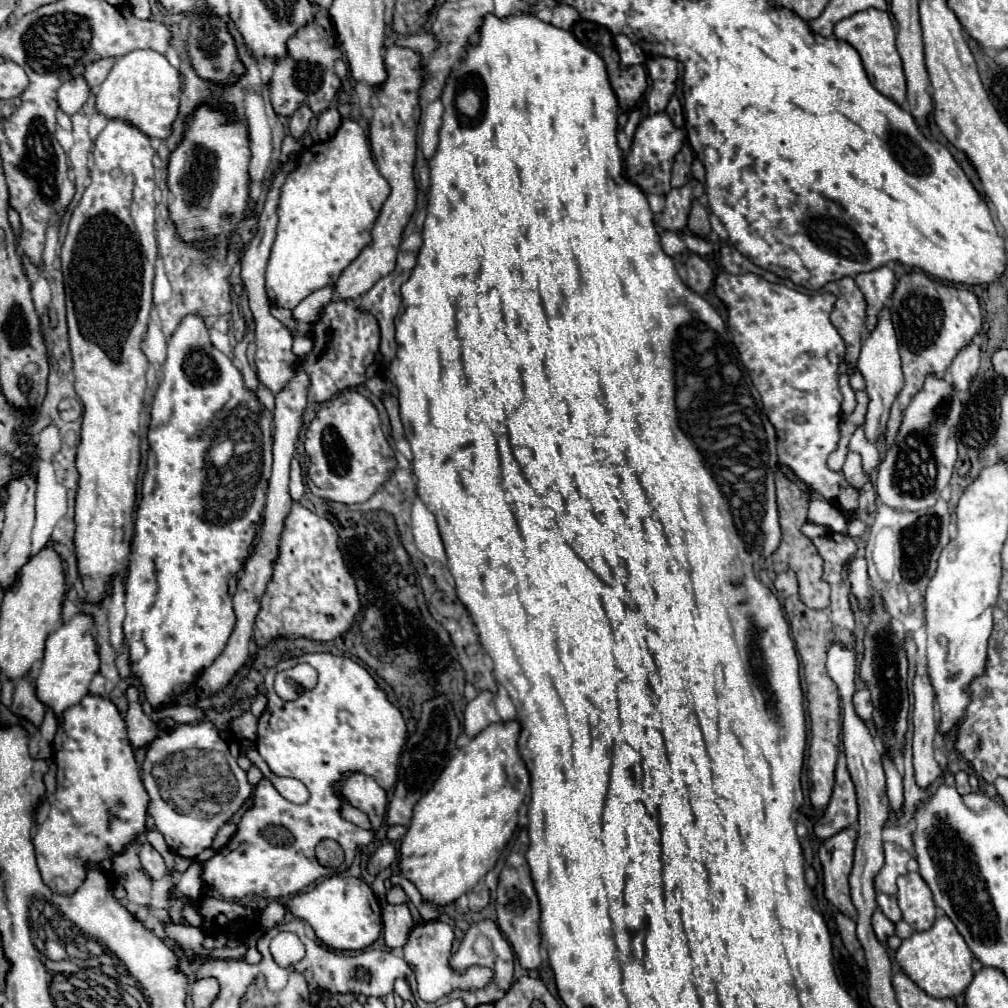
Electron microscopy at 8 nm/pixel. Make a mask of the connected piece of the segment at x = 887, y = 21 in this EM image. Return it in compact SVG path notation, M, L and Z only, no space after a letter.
M869 8L865 12L857 12L841 22L835 24L835 38L841 38L849 42L861 56L865 72L869 76L869 82L887 98L891 98L895 104L905 104L905 76L901 68L901 58L895 48L895 28L891 22L891 16L887 12Z

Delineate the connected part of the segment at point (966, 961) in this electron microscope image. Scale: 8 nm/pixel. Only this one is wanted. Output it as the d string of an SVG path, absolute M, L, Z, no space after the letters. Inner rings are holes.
M947 916L937 918L929 930L915 932L907 940L903 940L895 954L895 962L923 992L933 998L957 998L973 980L973 954Z

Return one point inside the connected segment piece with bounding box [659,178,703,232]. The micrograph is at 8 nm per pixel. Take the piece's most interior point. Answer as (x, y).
(674, 217)

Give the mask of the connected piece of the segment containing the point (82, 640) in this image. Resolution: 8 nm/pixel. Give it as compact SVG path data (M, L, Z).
M75 614L67 624L63 624L57 632L53 632L47 640L41 670L35 680L35 694L41 700L41 704L51 708L51 712L57 718L57 724L61 724L61 714L67 708L83 700L83 696L89 690L91 678L99 670L99 656L97 656L95 640L91 636L91 624L93 624L91 616Z

